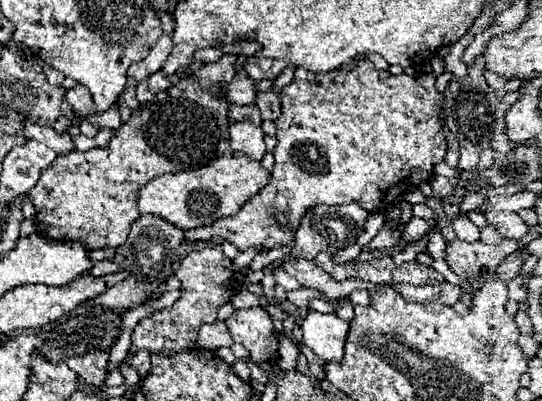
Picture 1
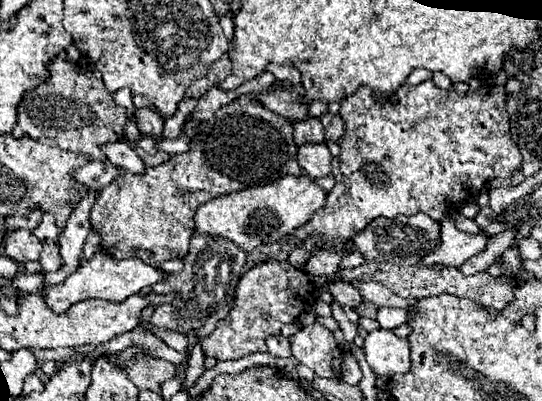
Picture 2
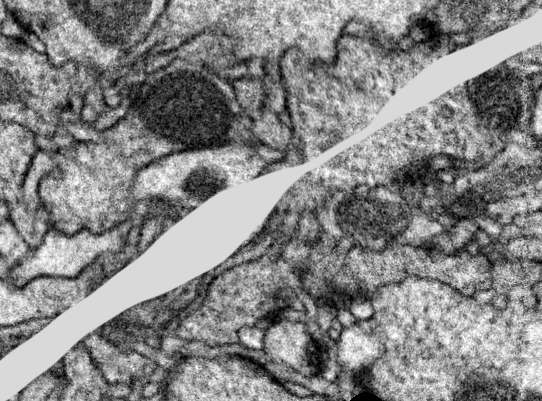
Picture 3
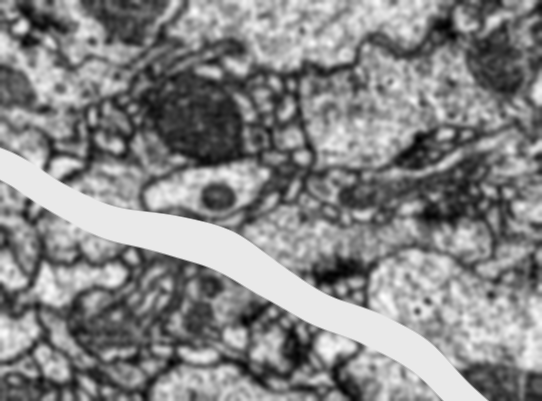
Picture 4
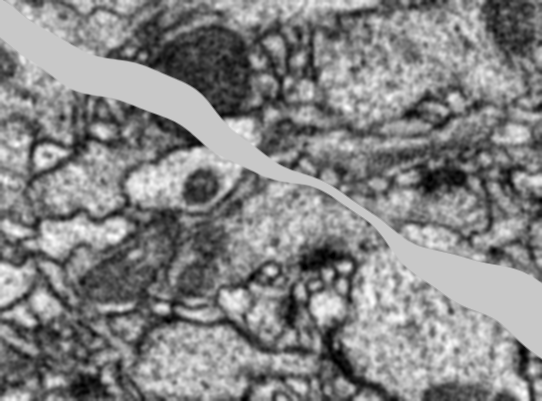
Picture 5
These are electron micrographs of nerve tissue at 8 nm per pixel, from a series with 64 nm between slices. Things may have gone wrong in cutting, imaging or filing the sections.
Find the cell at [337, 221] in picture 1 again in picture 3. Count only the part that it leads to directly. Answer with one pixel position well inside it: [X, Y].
[368, 217]

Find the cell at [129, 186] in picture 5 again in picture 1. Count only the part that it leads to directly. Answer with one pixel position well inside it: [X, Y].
[194, 199]

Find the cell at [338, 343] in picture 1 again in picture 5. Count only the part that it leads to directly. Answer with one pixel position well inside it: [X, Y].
[327, 309]

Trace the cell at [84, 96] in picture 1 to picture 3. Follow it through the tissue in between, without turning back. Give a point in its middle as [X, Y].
[94, 98]

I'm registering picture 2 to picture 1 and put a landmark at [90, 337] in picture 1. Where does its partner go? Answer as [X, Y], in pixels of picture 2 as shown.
[154, 353]

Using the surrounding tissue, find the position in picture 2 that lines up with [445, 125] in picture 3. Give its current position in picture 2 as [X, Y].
[484, 146]

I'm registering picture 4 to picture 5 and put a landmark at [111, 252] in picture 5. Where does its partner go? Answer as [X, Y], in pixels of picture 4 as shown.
[112, 298]

